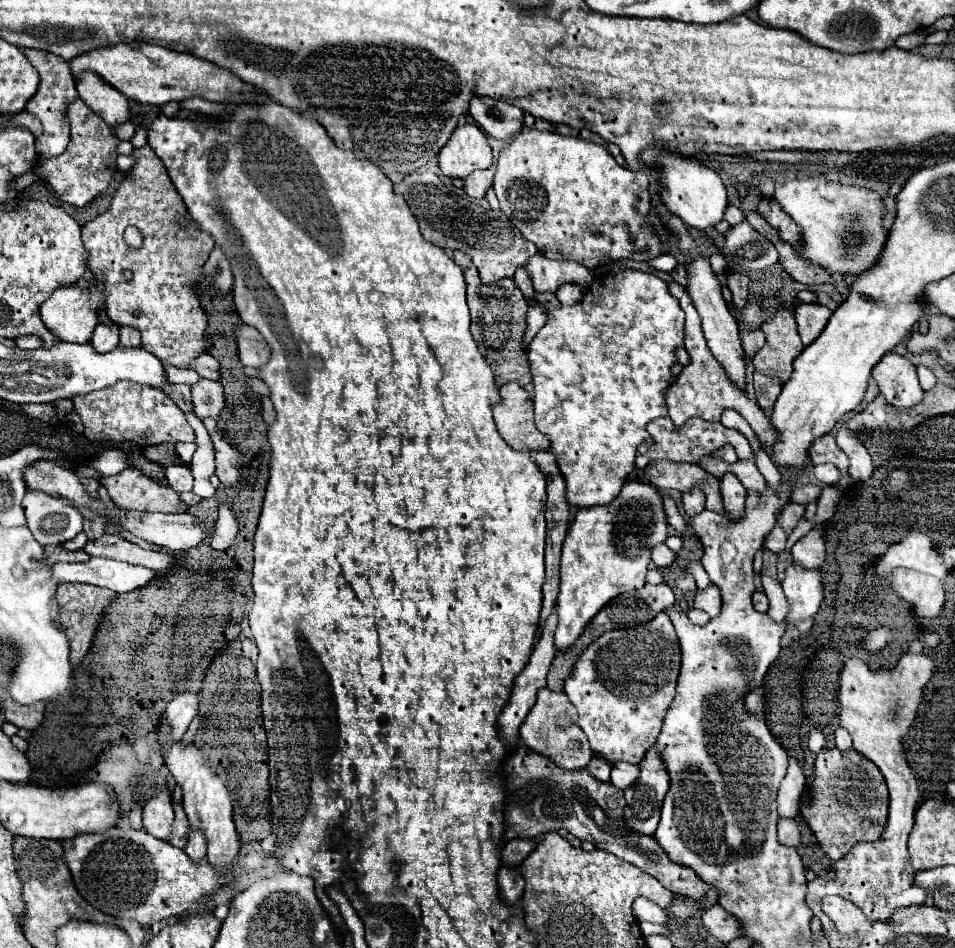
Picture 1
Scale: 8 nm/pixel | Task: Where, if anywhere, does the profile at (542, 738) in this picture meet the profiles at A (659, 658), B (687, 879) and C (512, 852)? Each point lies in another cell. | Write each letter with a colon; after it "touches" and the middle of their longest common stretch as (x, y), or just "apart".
A: touches (577, 722)
B: touches (550, 758)
C: apart

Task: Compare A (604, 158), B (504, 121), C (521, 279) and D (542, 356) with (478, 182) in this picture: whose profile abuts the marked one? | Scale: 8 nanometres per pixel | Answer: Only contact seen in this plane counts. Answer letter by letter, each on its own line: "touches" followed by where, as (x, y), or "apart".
A: touches (493, 176)
B: apart
C: apart
D: apart

